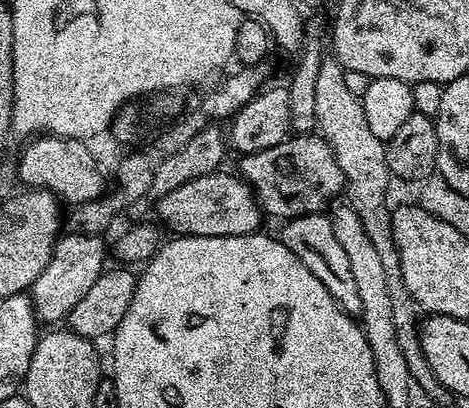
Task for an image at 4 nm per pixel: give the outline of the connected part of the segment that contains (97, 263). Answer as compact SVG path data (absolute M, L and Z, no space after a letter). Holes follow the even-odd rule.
M60 234L55 242L53 253L49 257L49 265L41 269L41 277L29 288L31 304L35 306L35 318L43 325L59 325L66 320L67 314L89 293L93 281L103 274L109 251L103 248L104 240L97 235ZM51 323L51 324L47 324Z

